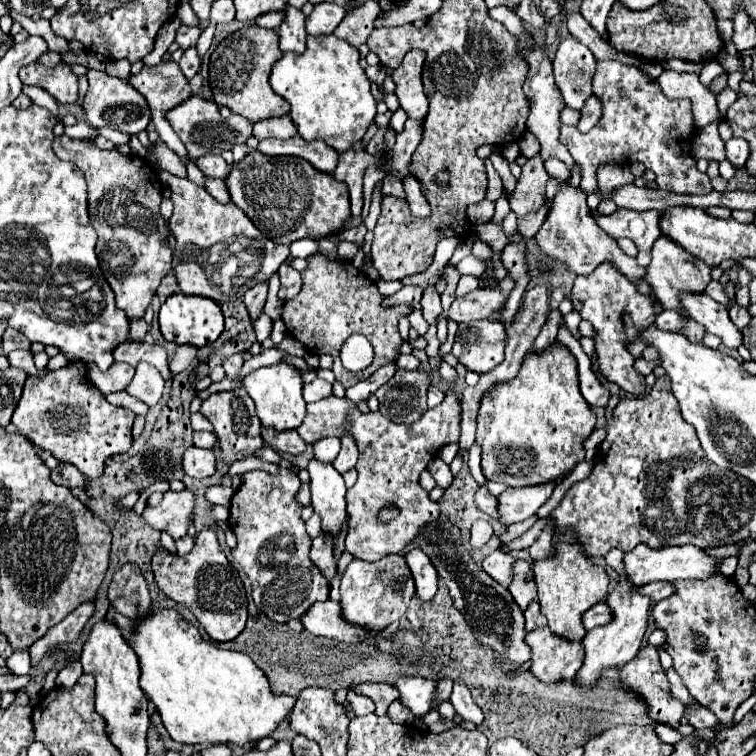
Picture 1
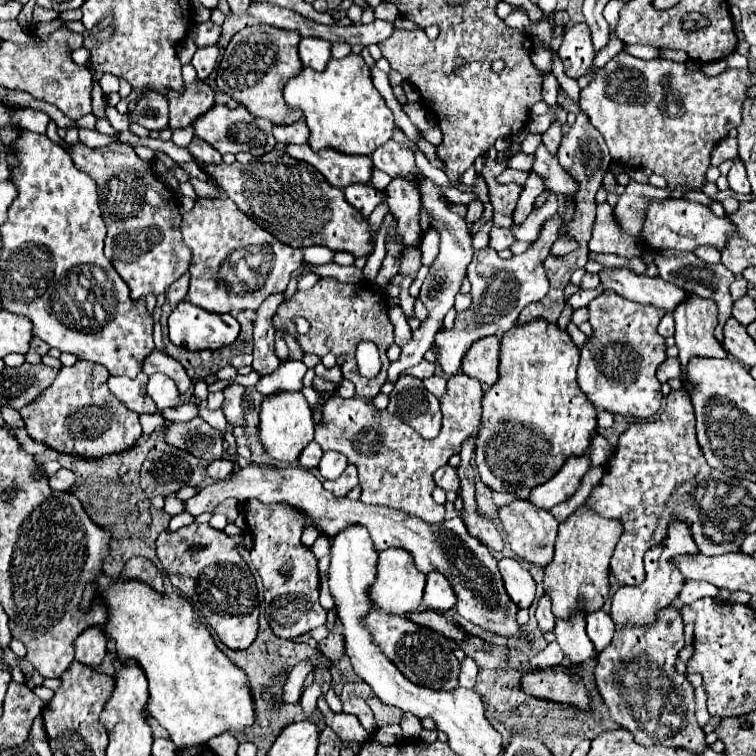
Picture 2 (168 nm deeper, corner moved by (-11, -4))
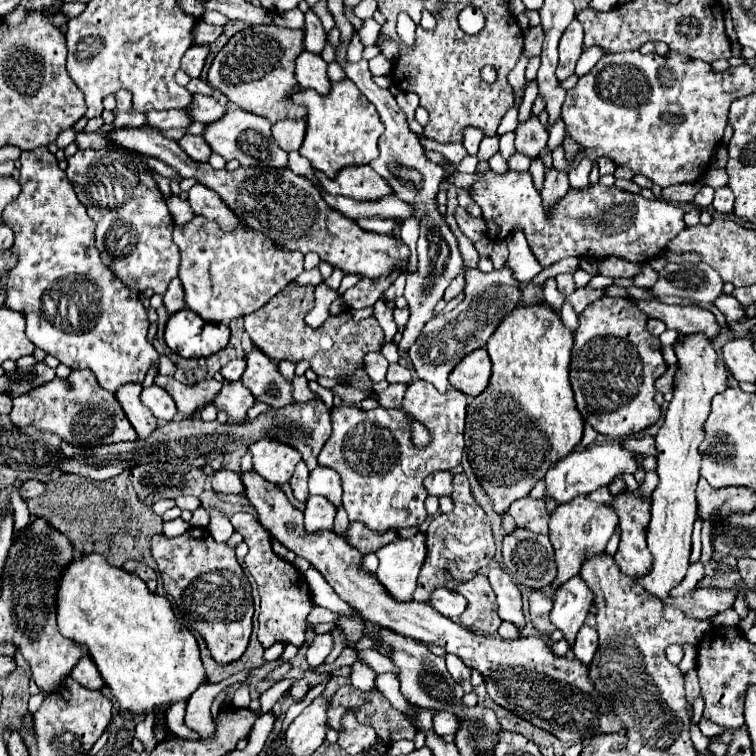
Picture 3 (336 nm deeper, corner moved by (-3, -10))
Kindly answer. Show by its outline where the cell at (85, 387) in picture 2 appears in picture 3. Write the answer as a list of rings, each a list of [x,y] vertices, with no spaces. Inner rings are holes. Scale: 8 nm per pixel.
[[[74,370],[66,380],[54,378],[48,384],[28,390],[26,394],[14,398],[14,408],[10,418],[16,426],[36,426],[40,430],[56,432],[62,440],[80,446],[102,446],[112,442],[136,440],[136,432],[116,396],[104,392],[96,384],[96,376],[90,370]]]

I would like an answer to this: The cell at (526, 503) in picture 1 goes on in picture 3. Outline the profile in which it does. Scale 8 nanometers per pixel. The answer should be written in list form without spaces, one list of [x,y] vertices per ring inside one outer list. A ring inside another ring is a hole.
[[[592,444],[582,452],[572,452],[566,458],[552,464],[552,468],[548,468],[546,478],[544,478],[546,494],[552,496],[558,504],[562,504],[562,502],[568,502],[568,500],[572,500],[576,496],[590,494],[596,488],[608,486],[622,474],[636,474],[640,468],[644,472],[652,472],[656,468],[656,458],[654,456],[642,456],[640,462],[636,460],[636,456],[638,454],[628,452],[620,444]]]

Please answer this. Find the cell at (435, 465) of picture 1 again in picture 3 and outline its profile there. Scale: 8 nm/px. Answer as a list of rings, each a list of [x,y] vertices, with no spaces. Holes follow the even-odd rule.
[[[434,472],[424,480],[424,488],[432,496],[450,496],[452,494],[452,472]]]

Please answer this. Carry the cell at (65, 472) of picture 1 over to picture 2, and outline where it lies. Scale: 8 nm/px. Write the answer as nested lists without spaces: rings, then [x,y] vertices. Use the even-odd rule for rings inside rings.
[[[60,468],[54,476],[50,476],[50,486],[54,490],[72,490],[74,488],[74,482],[76,482],[76,474],[72,470],[66,470],[66,468]]]

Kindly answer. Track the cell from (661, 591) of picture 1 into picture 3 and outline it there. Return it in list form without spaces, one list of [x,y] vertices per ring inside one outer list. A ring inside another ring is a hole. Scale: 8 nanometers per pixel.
[[[698,588],[692,596],[696,606],[702,606],[710,612],[724,612],[732,608],[736,600],[736,590],[718,590],[718,588]]]

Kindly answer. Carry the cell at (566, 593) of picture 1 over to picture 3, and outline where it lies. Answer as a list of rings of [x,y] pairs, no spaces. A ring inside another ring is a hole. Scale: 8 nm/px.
[[[576,496],[570,502],[560,504],[550,514],[550,542],[554,546],[556,564],[558,564],[558,576],[552,584],[554,590],[560,584],[564,584],[566,580],[570,580],[572,576],[578,576],[580,566],[588,556],[602,554],[606,550],[606,544],[608,544],[610,536],[614,534],[616,524],[618,524],[616,512],[612,512],[612,508],[608,504],[592,502],[588,496]],[[586,526],[588,526],[588,532],[586,532]]]

